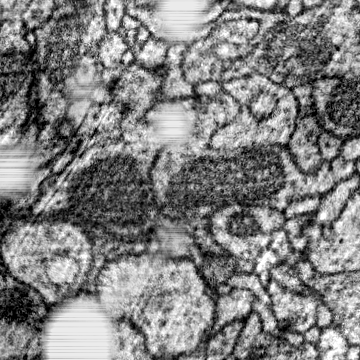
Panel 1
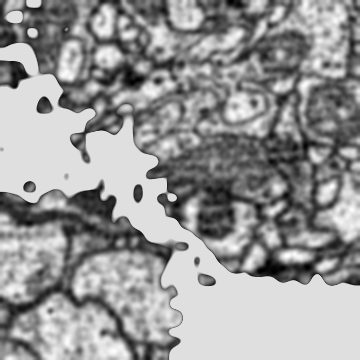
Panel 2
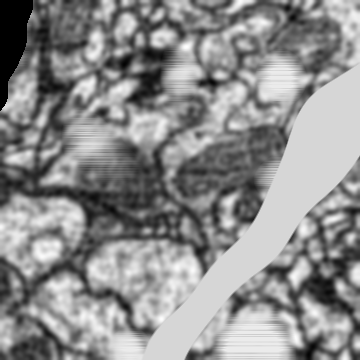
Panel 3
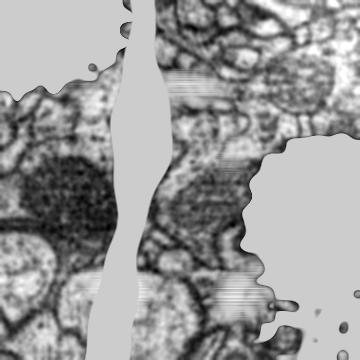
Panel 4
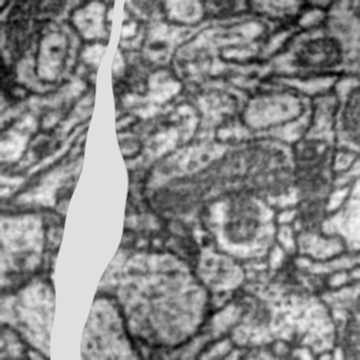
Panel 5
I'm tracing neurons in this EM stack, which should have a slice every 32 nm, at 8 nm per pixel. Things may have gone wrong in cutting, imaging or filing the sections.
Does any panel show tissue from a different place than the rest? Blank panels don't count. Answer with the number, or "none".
none

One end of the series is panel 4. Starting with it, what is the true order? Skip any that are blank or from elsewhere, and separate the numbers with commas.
4, 1, 3, 2, 5

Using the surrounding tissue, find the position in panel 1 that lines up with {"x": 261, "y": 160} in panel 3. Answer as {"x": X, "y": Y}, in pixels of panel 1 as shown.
{"x": 255, "y": 178}

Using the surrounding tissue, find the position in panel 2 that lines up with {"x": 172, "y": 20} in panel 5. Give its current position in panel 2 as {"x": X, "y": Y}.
{"x": 173, "y": 28}

